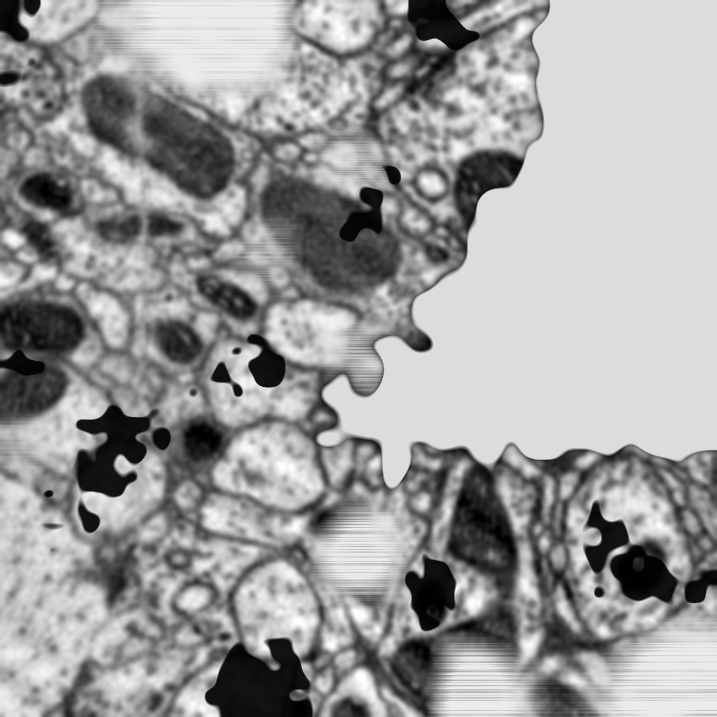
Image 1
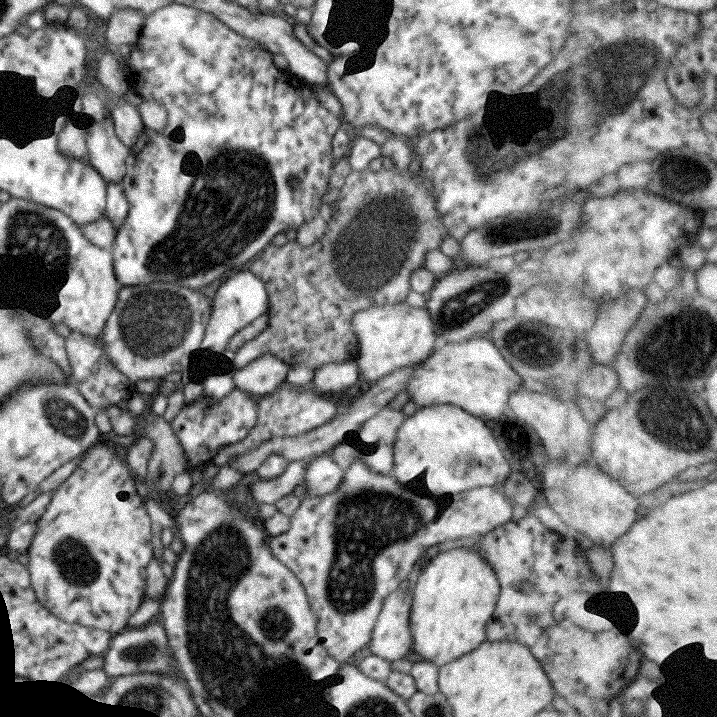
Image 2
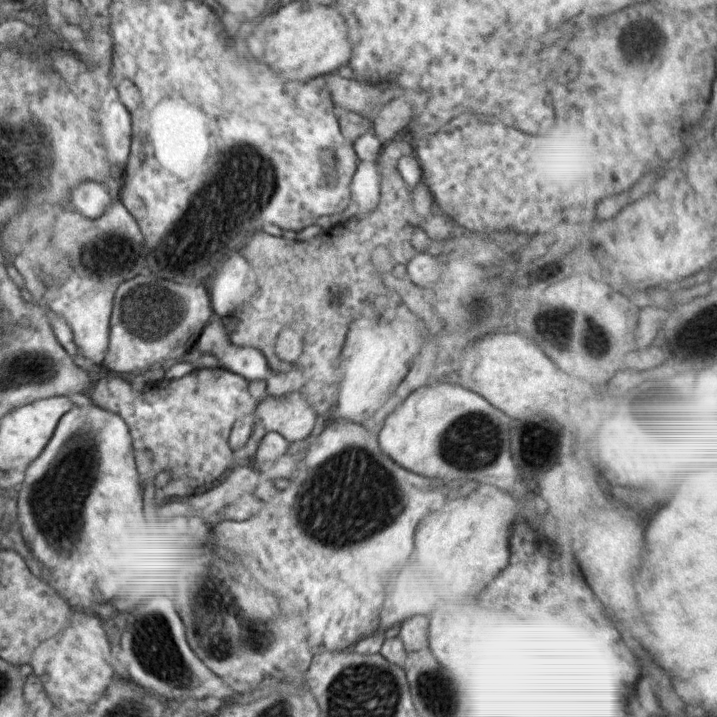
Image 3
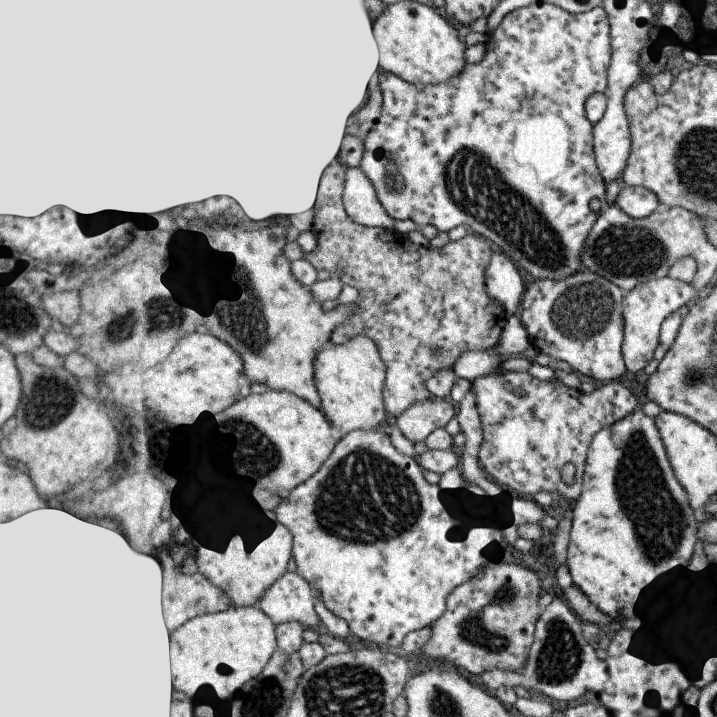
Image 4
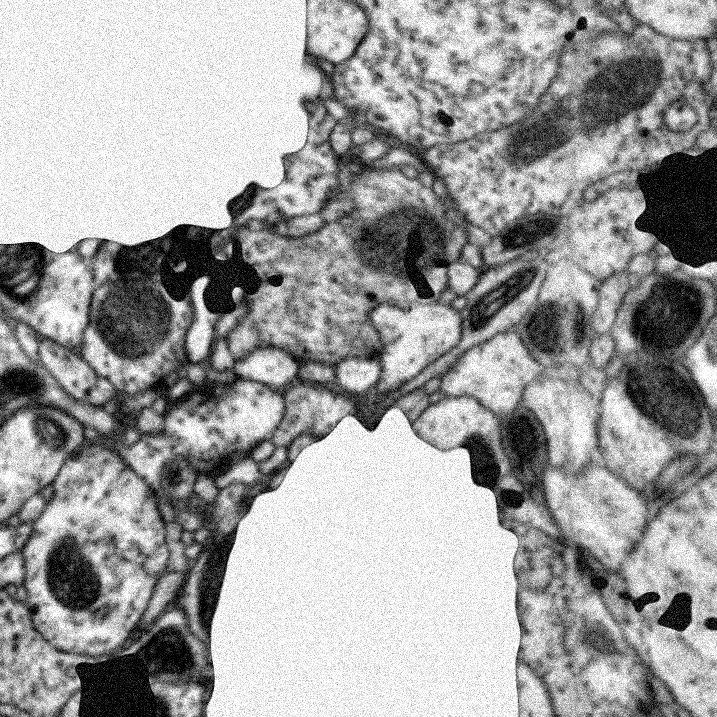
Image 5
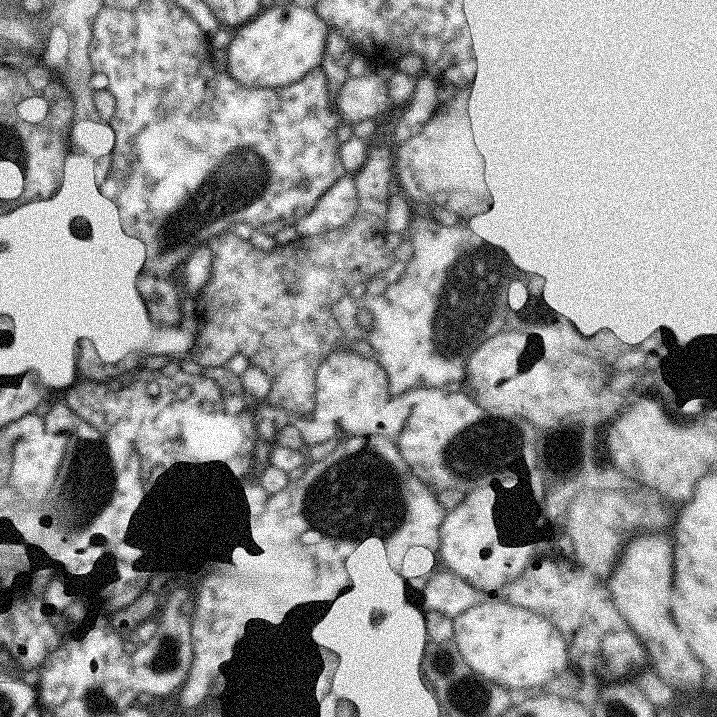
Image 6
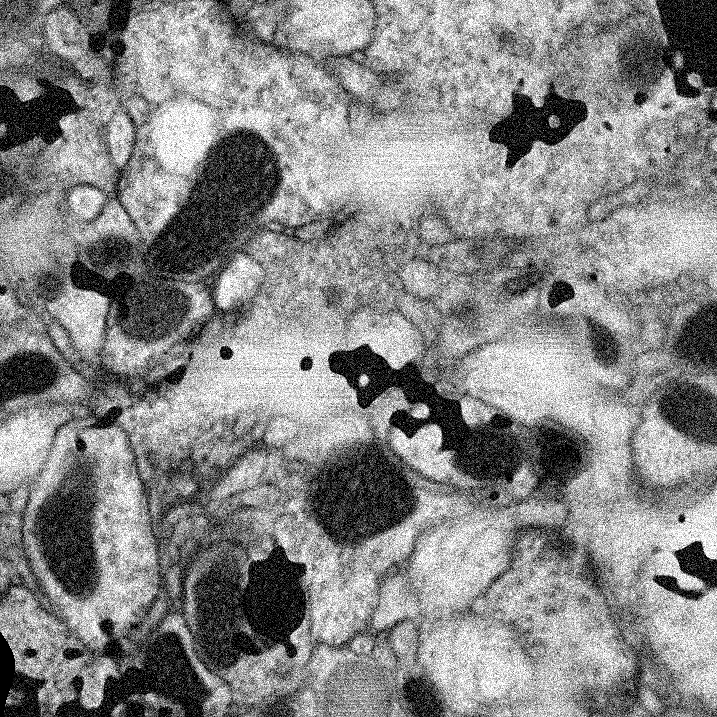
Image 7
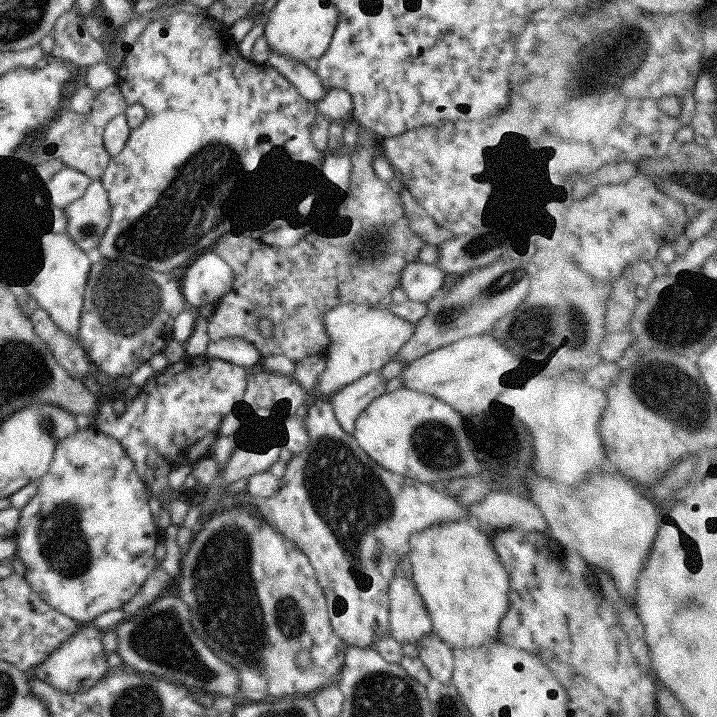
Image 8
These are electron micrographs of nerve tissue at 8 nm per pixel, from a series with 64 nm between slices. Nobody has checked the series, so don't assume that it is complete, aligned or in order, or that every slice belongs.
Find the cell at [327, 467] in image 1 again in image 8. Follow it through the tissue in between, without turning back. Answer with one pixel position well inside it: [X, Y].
[353, 399]

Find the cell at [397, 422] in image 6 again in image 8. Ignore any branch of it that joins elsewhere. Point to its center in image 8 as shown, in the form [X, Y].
[364, 340]

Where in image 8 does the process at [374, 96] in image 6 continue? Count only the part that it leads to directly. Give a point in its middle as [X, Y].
[306, 82]

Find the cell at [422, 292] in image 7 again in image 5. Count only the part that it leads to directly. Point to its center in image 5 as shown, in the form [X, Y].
[461, 278]

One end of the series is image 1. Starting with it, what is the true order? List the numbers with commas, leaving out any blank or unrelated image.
1, 2, 5, 8, 7, 3, 4, 6

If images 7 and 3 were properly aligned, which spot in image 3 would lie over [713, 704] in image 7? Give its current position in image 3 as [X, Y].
[713, 710]

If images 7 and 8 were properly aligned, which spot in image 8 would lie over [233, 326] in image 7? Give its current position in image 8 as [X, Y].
[204, 321]

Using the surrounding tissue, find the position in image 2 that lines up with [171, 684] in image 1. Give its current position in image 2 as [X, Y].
[549, 663]

